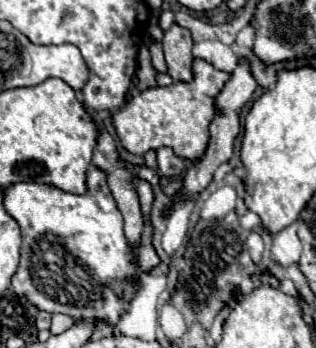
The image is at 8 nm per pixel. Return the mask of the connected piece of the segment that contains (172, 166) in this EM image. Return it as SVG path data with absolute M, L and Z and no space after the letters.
M170 147L158 149L158 171L166 179L176 179L186 171L186 163Z

